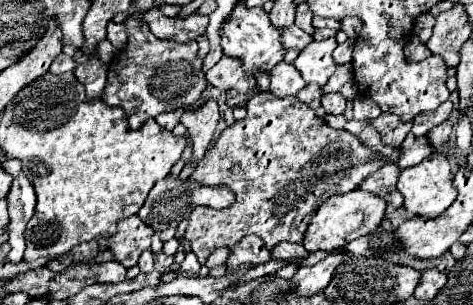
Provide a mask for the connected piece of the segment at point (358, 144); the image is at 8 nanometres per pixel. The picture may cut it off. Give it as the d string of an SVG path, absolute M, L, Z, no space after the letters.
M258 91L246 103L246 111L248 113L242 121L236 121L220 133L216 143L206 151L204 159L190 175L192 183L202 183L206 187L230 187L230 191L234 191L236 195L234 203L226 209L194 207L188 215L188 229L184 237L200 263L206 263L208 255L214 249L234 247L246 235L258 235L260 239L264 239L268 249L272 249L280 241L302 243L304 231L324 199L358 189L368 175L372 175L386 163L382 155L372 153L370 147L366 147L356 135L344 129L330 127L296 97L278 99L272 93Z

